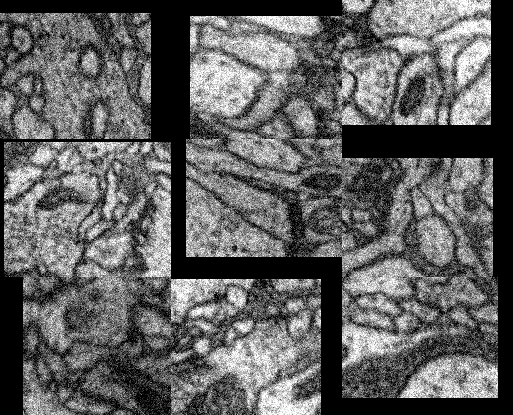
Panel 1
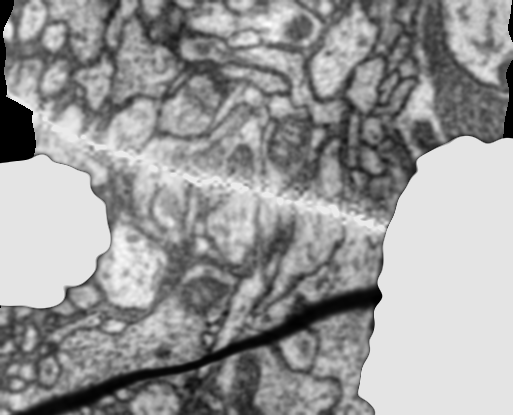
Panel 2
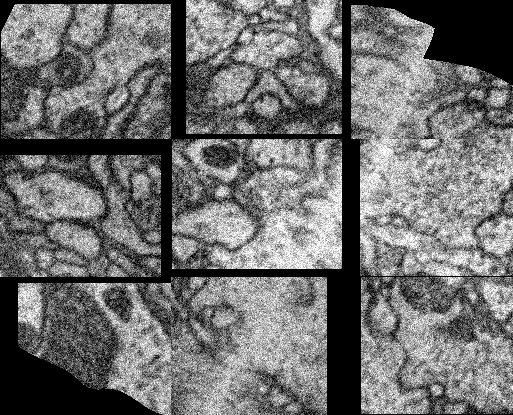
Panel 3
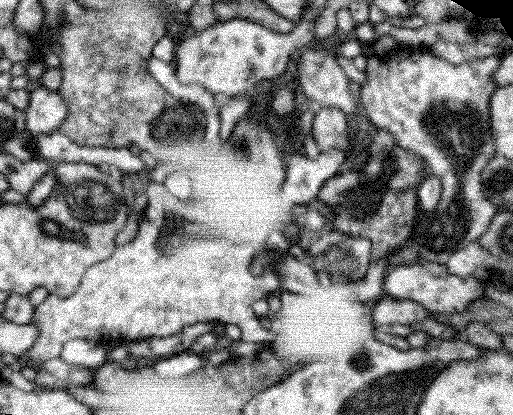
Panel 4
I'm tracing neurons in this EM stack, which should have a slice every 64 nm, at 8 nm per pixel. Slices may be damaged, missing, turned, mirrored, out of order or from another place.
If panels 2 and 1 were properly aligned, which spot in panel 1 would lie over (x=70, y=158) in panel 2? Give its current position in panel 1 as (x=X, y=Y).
(x=330, y=30)

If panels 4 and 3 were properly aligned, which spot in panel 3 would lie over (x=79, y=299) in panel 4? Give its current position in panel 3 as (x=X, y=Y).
(x=392, y=378)

